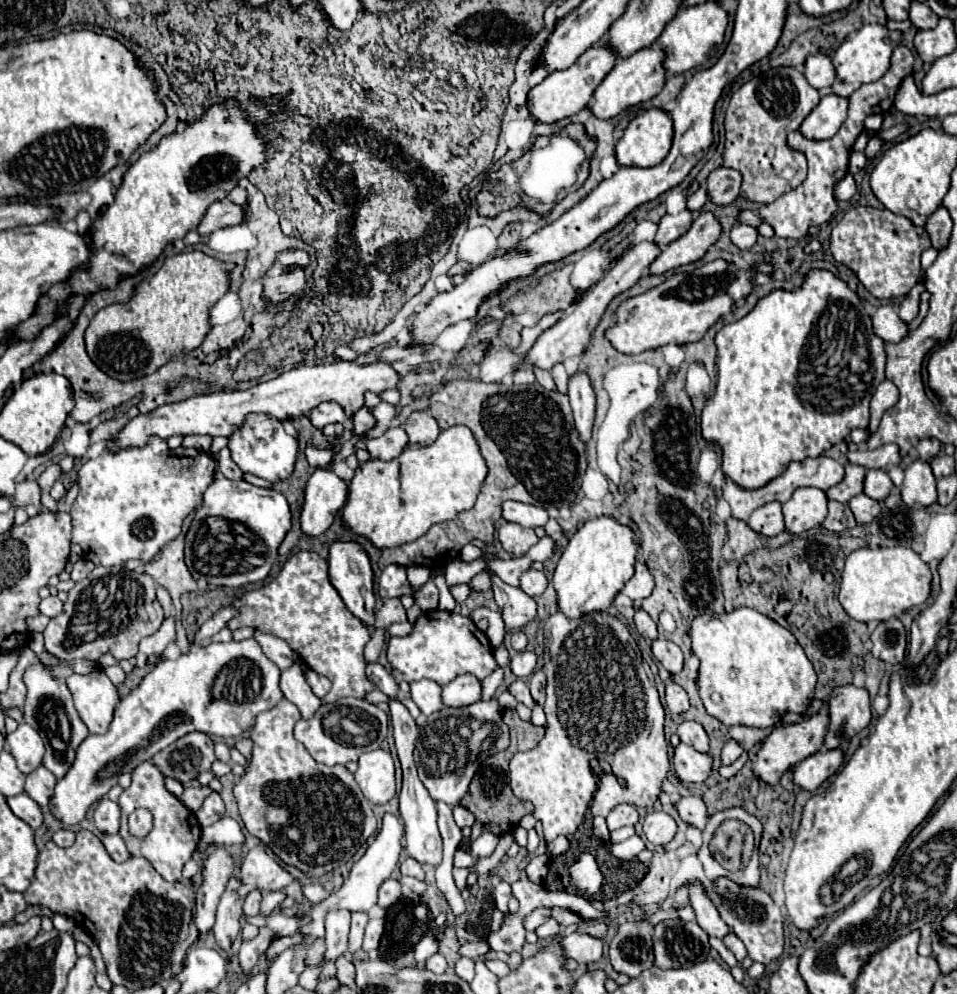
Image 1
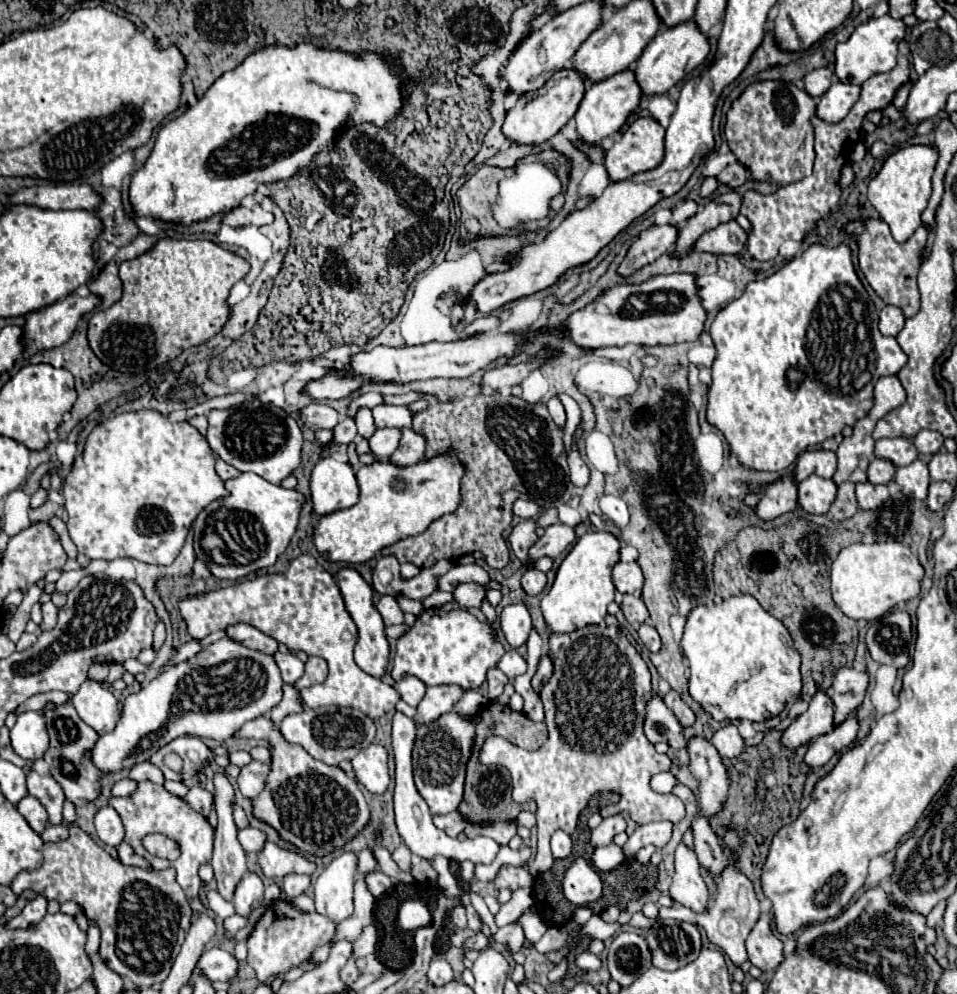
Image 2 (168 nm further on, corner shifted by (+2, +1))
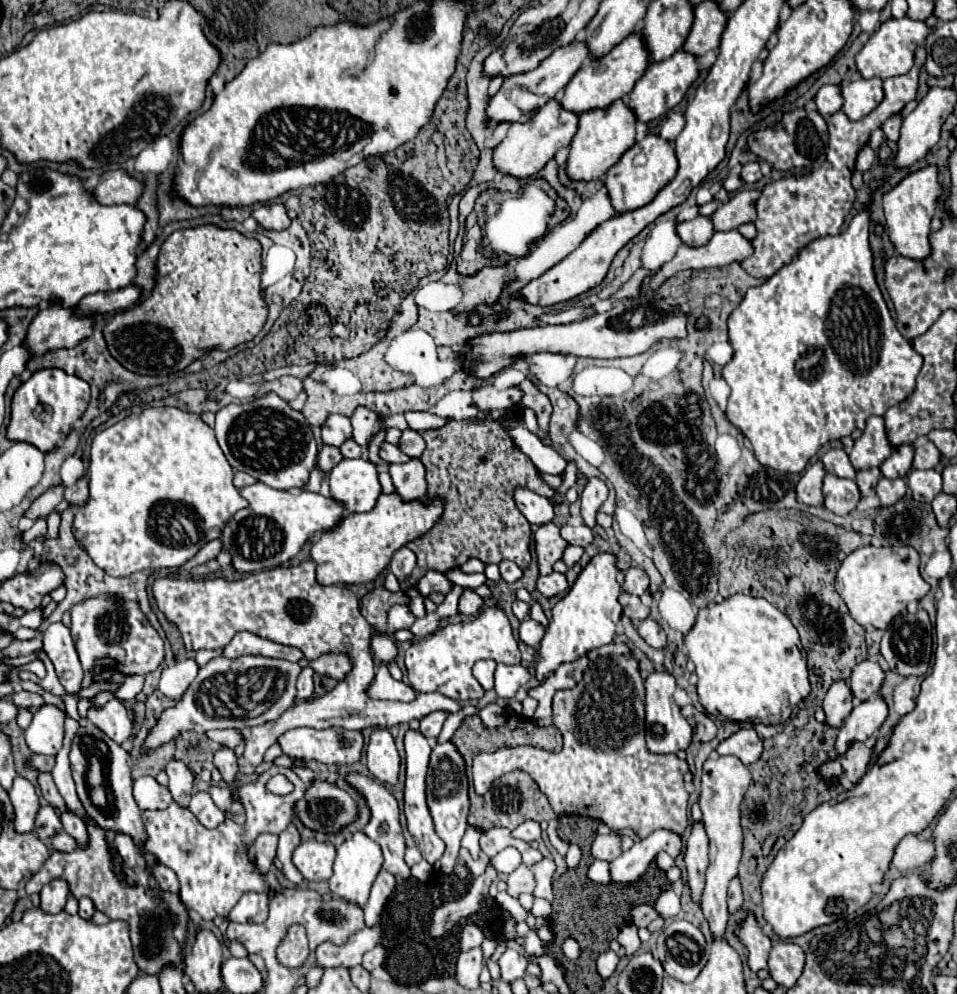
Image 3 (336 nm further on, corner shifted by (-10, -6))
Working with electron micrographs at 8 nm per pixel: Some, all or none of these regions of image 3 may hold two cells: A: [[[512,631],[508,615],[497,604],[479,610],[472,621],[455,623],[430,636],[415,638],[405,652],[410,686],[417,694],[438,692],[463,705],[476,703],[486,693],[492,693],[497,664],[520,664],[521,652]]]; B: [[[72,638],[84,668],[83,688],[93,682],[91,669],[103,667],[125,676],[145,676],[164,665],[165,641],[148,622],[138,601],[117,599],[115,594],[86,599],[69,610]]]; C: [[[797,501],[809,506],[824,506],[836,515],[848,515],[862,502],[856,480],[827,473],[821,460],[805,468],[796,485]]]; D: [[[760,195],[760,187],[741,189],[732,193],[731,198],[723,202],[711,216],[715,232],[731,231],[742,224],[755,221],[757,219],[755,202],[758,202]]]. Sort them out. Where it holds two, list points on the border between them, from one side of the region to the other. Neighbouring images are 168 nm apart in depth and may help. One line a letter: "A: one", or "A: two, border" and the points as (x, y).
A: two, border (497, 663), (492, 660), (479, 659), (471, 668), (473, 676), (486, 692)
B: one
C: two, border (826, 472), (822, 480), (823, 505)
D: one

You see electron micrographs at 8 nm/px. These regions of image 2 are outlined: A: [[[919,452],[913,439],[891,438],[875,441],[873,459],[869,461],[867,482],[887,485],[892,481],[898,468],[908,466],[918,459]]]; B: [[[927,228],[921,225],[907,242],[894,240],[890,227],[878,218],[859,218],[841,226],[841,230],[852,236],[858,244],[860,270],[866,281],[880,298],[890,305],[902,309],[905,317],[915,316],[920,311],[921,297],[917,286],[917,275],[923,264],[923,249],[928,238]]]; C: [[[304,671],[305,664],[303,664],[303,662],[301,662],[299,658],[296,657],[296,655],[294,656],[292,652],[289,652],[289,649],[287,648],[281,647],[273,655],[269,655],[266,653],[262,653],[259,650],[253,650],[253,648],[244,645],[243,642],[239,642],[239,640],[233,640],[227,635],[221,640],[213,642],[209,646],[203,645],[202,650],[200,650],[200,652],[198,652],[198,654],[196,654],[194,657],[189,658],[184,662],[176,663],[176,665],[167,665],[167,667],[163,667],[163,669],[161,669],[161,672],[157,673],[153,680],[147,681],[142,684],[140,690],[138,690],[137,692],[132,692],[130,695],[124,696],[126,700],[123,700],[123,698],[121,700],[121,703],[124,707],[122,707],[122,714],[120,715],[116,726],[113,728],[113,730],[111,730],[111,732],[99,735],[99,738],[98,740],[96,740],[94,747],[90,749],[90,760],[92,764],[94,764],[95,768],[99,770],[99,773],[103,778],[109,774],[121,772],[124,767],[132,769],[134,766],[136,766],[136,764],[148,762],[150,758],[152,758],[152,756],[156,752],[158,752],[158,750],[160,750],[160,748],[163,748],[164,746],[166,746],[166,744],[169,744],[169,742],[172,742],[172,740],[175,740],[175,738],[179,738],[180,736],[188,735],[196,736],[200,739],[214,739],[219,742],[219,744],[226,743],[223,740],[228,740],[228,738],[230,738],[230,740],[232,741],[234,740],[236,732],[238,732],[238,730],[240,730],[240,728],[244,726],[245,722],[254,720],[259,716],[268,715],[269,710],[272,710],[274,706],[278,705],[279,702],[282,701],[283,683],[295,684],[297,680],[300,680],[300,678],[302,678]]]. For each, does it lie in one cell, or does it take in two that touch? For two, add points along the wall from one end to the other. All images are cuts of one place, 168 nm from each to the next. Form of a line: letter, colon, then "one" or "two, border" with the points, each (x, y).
A: two, border (873, 457), (887, 459), (897, 468)
B: one
C: two, border (273, 655), (273, 660), (283, 682)

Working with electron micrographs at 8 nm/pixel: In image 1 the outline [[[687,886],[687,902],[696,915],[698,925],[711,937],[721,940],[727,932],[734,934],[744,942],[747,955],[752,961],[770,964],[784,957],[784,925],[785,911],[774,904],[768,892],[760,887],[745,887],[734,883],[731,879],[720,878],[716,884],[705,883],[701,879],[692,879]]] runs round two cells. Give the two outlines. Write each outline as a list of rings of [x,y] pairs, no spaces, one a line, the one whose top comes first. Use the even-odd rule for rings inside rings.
[[[696,878],[686,882],[685,886],[687,886],[687,902],[696,915],[695,921],[710,938],[717,937],[721,940],[731,929],[722,920],[720,912],[710,900],[705,889],[705,881]]]
[[[720,878],[716,884],[705,883],[705,889],[716,910],[720,912],[722,920],[744,942],[747,955],[752,961],[768,965],[771,961],[779,961],[784,957],[786,952],[782,953],[784,951],[782,917],[785,921],[785,911],[774,904],[768,892],[760,887],[738,885],[728,878]]]

